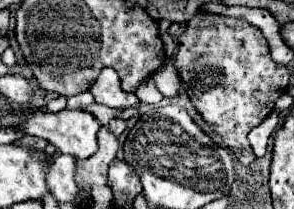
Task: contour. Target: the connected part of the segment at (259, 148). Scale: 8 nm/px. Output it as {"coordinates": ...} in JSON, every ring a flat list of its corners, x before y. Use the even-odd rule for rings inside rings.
{"coordinates":[[272,110,270,116,260,126,256,126,256,128,250,130,248,140,250,140,250,146,252,146,254,154,256,154,256,158,262,158,266,154,268,140,270,140,270,136,272,136,272,132,274,132,276,126,278,126,278,110]]}

